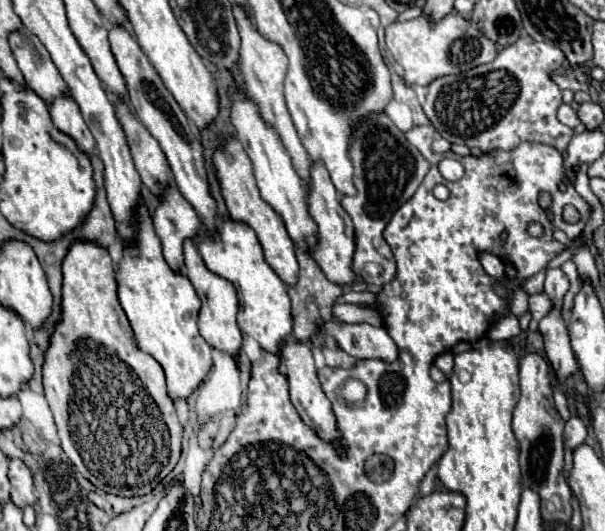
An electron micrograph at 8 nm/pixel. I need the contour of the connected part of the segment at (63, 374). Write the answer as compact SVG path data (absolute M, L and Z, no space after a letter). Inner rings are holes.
M76 239L70 249L68 249L68 255L64 257L64 263L62 263L62 319L54 325L54 331L50 335L50 345L44 353L44 365L42 365L42 383L44 383L44 395L46 395L46 401L52 409L52 415L54 415L54 421L56 421L56 427L58 427L58 437L62 441L62 449L64 453L68 455L68 459L74 463L74 467L88 479L92 481L98 489L102 491L108 491L108 493L114 493L114 495L124 495L124 497L134 497L134 495L146 495L150 493L176 465L178 457L180 457L180 441L182 441L182 425L176 417L176 409L174 409L174 403L168 395L168 389L166 389L166 377L164 377L164 371L160 367L160 363L142 353L138 343L136 343L136 337L134 337L134 331L126 319L126 313L124 309L120 307L118 303L118 297L116 297L116 279L114 279L114 265L112 265L112 259L108 255L108 251L94 243L94 241L80 241Z

